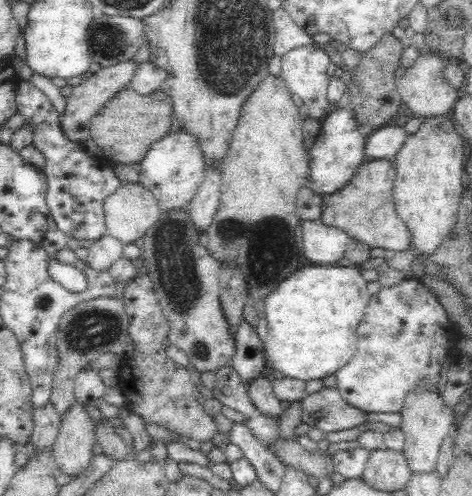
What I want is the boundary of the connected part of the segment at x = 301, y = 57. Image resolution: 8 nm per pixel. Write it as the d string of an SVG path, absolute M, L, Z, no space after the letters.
M308 45L289 50L282 58L280 78L285 82L289 92L297 95L307 106L308 116L321 120L331 109L328 100L330 76L327 73L331 60L327 52L313 45Z

